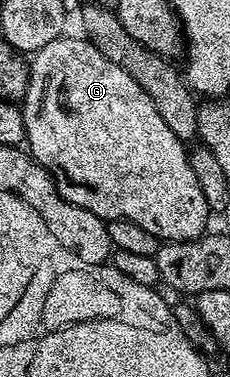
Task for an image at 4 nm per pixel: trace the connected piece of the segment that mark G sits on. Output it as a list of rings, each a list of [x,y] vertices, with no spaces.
[[[66,37],[53,38],[48,44],[33,51],[31,58],[34,59],[29,59],[28,62],[27,90],[20,105],[26,129],[25,145],[28,147],[30,157],[46,167],[48,173],[54,178],[58,194],[64,196],[64,200],[92,212],[100,219],[132,220],[132,224],[140,224],[140,228],[152,232],[152,236],[156,236],[162,242],[187,242],[193,238],[201,238],[203,234],[207,233],[206,221],[212,212],[204,200],[204,192],[200,192],[200,184],[196,184],[196,172],[192,172],[187,147],[174,135],[172,128],[168,128],[168,124],[164,124],[164,120],[161,118],[160,112],[156,112],[156,104],[152,104],[148,92],[144,92],[144,88],[140,88],[140,84],[136,84],[136,80],[132,80],[132,76],[128,76],[128,72],[124,72],[124,68],[112,64],[112,60],[108,60],[108,56],[104,56],[104,52],[100,52],[85,37]]]

